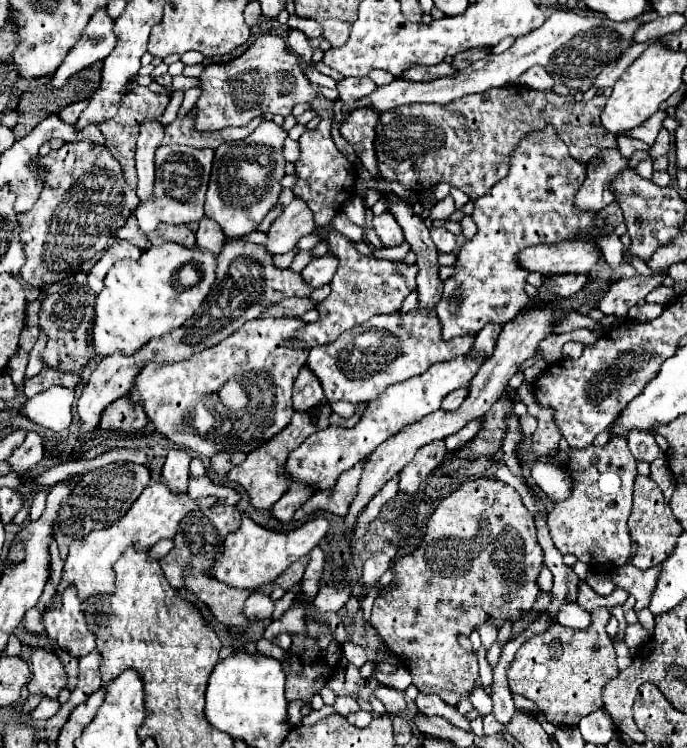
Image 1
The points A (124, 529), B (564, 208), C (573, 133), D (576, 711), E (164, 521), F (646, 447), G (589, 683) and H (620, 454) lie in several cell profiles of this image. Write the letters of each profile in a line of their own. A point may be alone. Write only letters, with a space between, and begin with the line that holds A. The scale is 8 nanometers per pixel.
A E
B
C
D G
F
H

